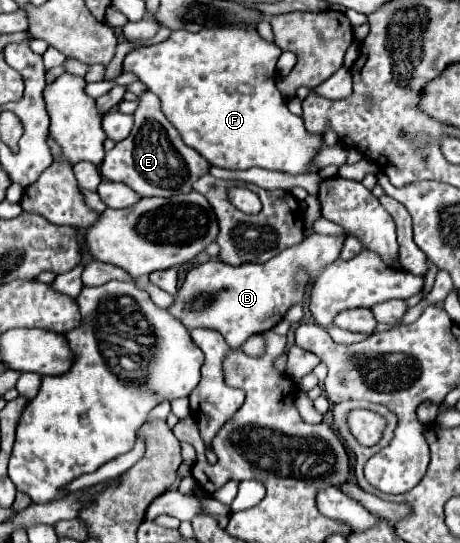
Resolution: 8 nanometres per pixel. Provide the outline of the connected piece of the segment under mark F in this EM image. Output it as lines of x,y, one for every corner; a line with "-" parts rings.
234,23
202,29
198,33
172,31
170,37
158,45
130,51
124,59
124,71
134,73
138,81
160,97
164,115
178,129
184,143
204,155
214,167
262,167
296,175
308,171
312,157
320,151
324,141
320,137
308,137
302,117
290,113
286,101
280,97
280,91
276,89
276,61
280,53
280,47
264,41
254,27

